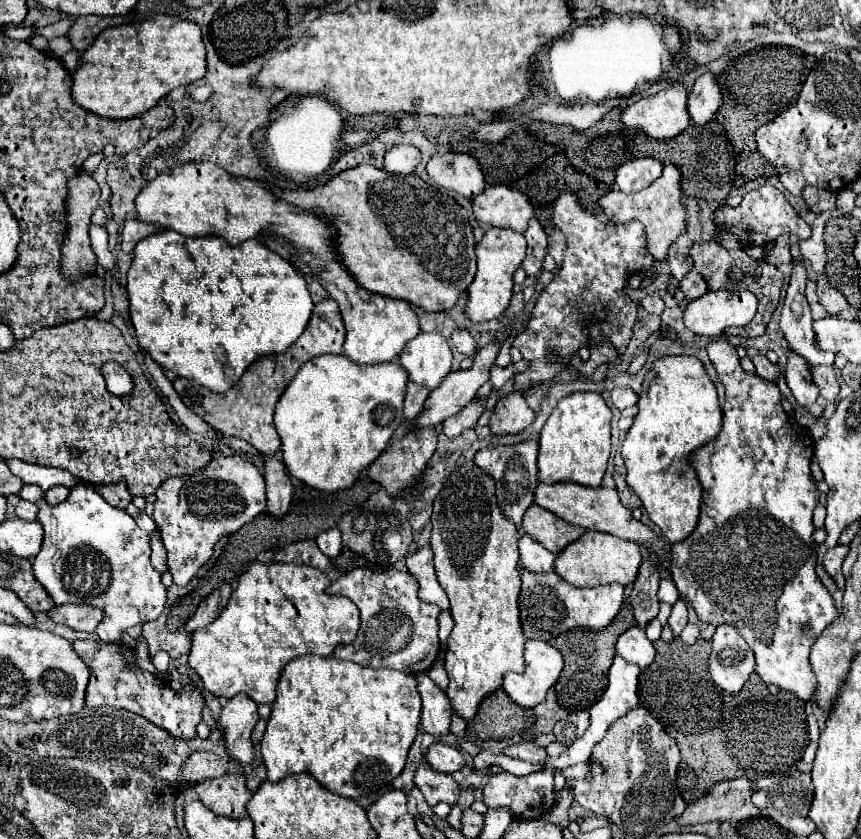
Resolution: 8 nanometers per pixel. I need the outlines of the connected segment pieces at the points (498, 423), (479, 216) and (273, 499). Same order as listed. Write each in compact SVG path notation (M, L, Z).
M506 392L494 406L494 414L490 418L490 430L494 434L520 432L534 420L534 410L528 408L524 396L520 392Z
M504 184L484 188L484 192L472 200L472 208L478 222L514 232L524 232L534 214L528 196Z
M280 456L266 458L264 462L264 480L266 480L266 512L272 518L282 518L288 512L292 500L292 484L286 476L286 468Z

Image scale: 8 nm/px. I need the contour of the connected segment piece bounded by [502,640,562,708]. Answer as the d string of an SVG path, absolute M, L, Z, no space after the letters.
M530 640L530 660L524 674L504 674L504 692L522 708L540 704L562 672L562 654L542 640Z

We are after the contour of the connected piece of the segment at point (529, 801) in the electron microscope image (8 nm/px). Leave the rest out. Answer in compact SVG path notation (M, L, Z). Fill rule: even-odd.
M548 762L544 770L536 770L528 776L514 776L510 772L494 774L488 784L484 786L484 804L488 808L500 808L508 806L516 818L542 818L554 804L552 792L554 792L554 766Z

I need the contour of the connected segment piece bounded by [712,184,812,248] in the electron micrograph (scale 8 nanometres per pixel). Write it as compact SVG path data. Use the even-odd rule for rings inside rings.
M764 184L764 186L758 186L758 188L750 190L742 198L740 206L736 206L736 208L732 208L728 204L716 208L714 214L712 214L712 222L714 222L718 232L730 232L730 234L738 236L738 240L744 248L766 246L770 242L776 242L778 236L782 236L782 234L796 234L804 240L804 238L810 238L810 232L812 232L812 228L788 204L784 194L770 184Z

